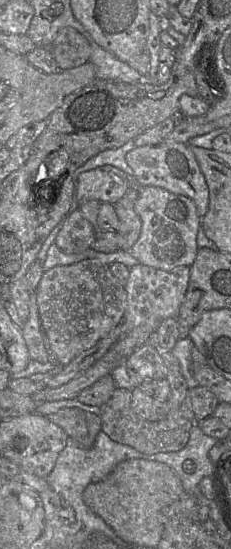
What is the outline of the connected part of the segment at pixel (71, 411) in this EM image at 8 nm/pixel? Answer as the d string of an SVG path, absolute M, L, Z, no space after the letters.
M63 408L46 417L82 449L90 449L101 431L100 416L79 408Z

